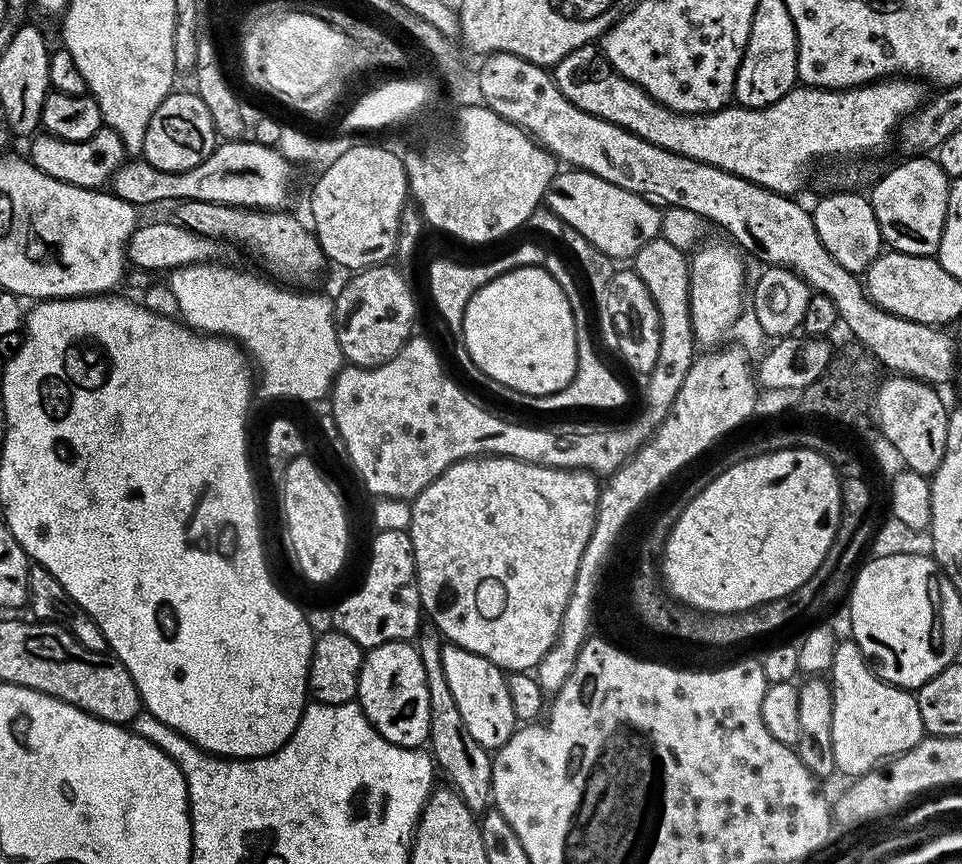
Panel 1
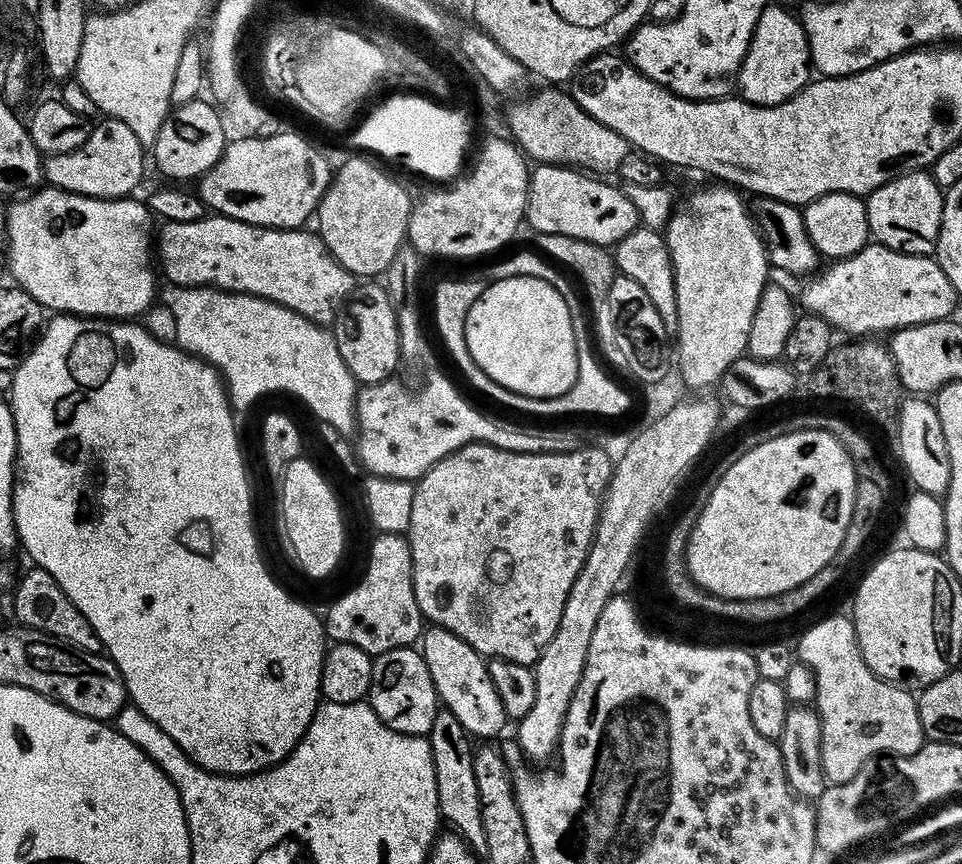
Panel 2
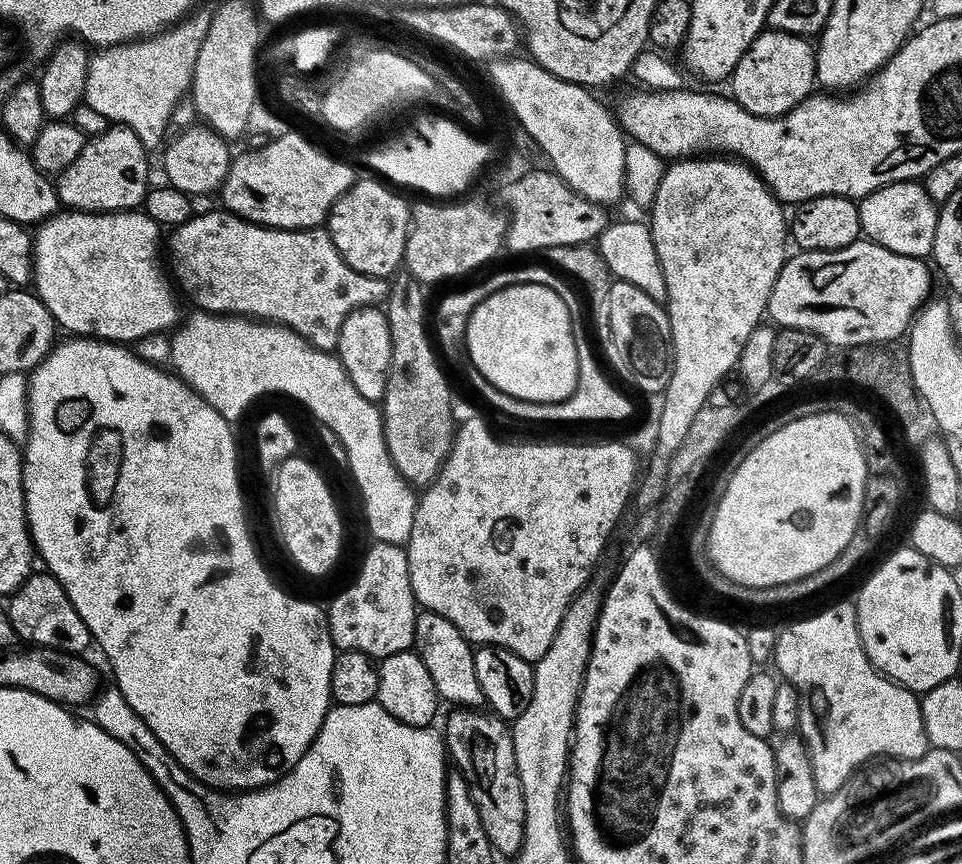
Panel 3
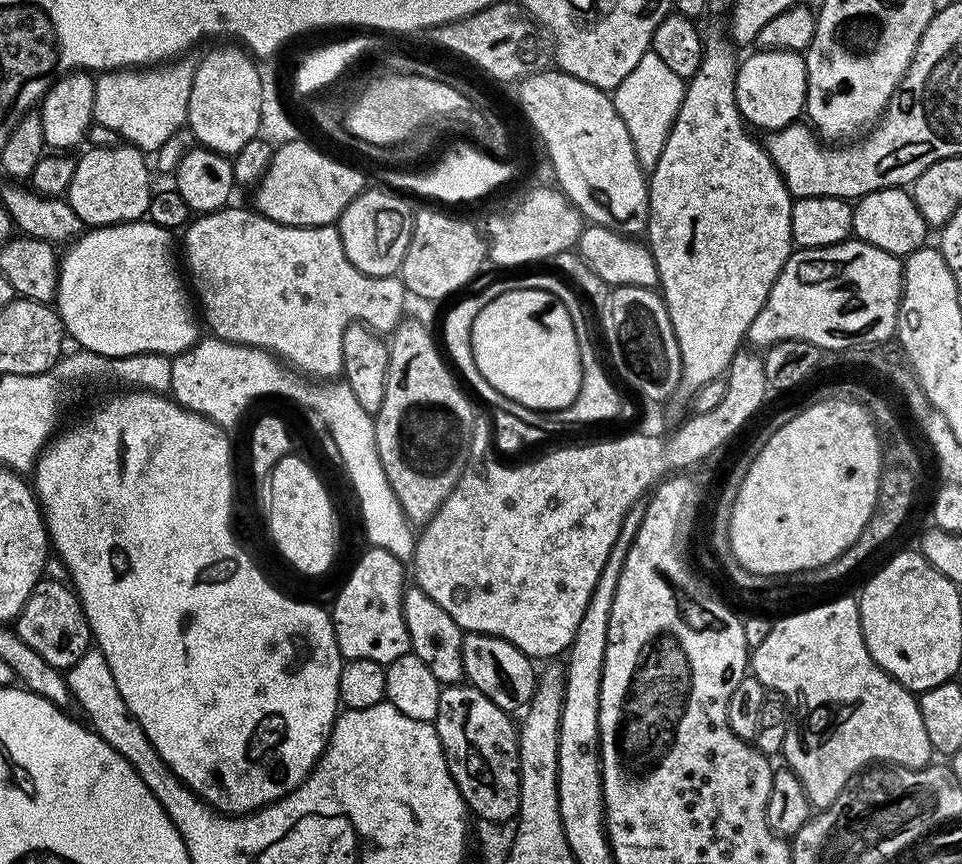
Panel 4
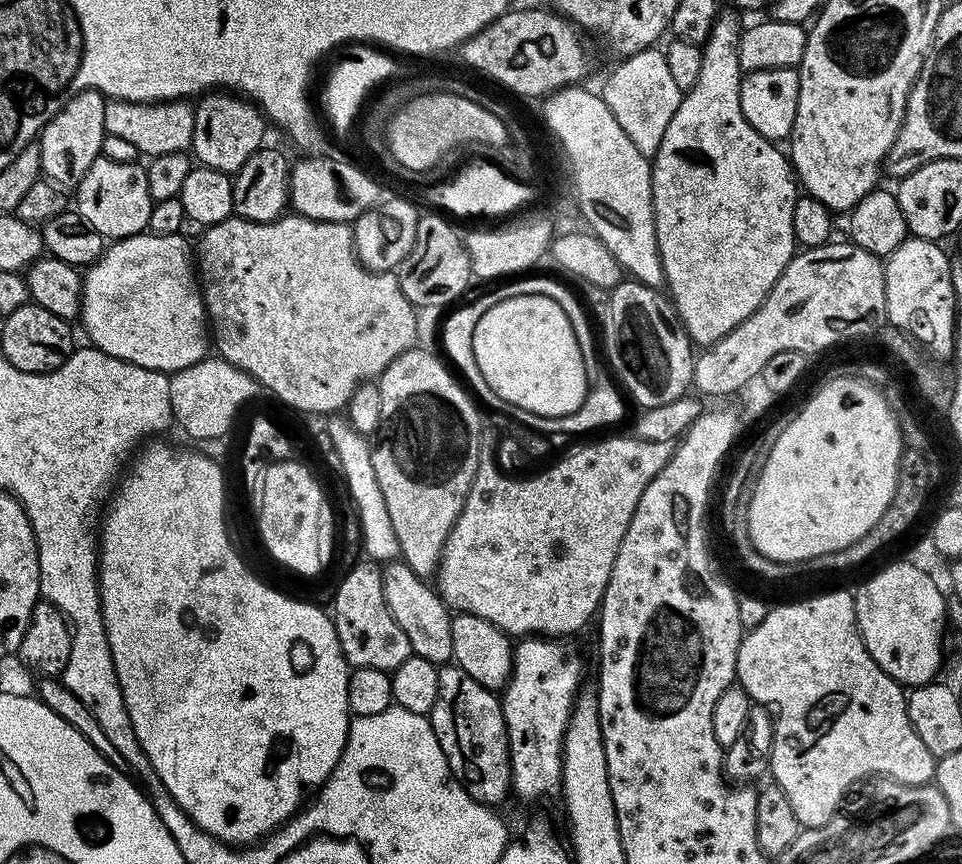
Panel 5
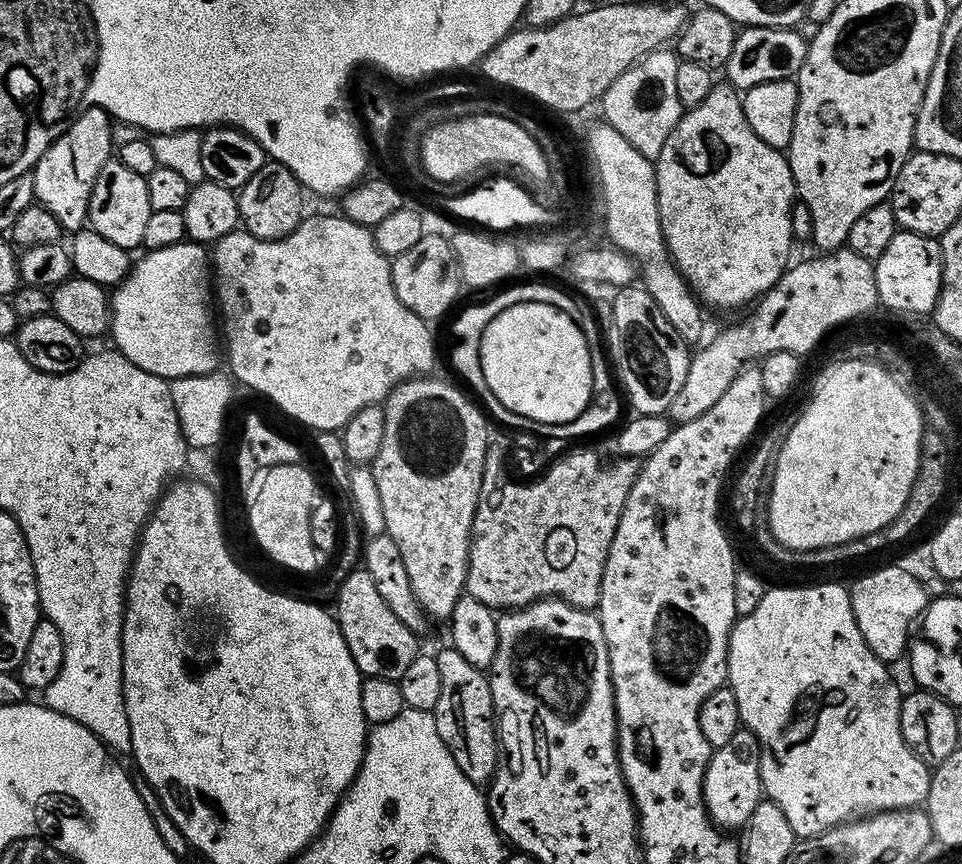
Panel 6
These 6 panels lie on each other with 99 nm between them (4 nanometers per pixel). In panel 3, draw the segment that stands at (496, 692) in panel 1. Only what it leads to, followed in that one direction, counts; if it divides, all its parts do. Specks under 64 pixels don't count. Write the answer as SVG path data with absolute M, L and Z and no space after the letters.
M417 611L414 638L414 651L422 658L430 678L434 678L436 695L441 701L449 700L452 706L461 708L476 708L485 703L482 687L474 670L473 645L456 629L454 622L446 622L442 614Z

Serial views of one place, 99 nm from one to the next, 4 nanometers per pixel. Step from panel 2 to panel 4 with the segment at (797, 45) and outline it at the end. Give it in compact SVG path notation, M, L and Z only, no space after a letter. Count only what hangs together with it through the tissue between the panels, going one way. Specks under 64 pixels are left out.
M760 48L755 51L745 60L743 57L736 69L736 105L745 125L753 129L764 128L765 133L777 132L805 115L806 62L801 53L790 50Z

